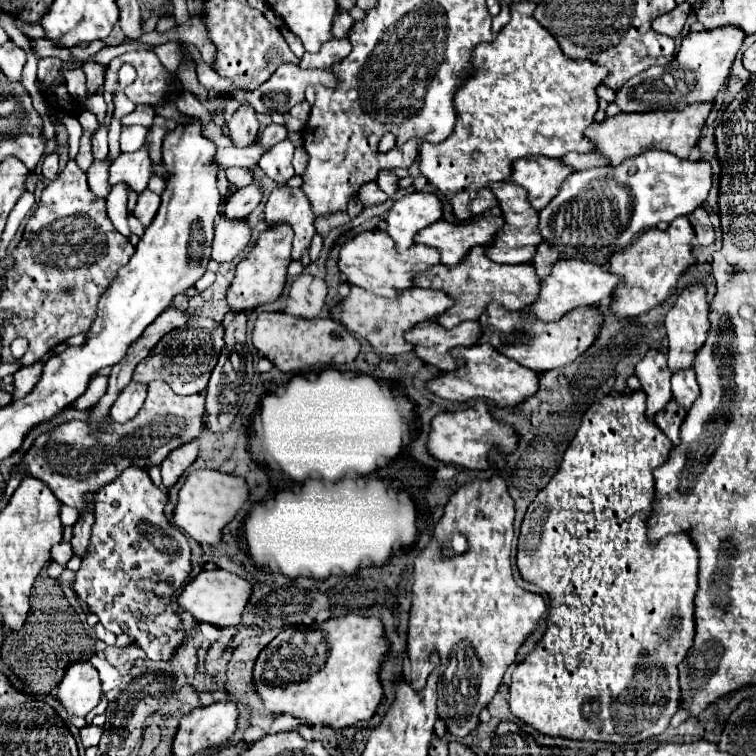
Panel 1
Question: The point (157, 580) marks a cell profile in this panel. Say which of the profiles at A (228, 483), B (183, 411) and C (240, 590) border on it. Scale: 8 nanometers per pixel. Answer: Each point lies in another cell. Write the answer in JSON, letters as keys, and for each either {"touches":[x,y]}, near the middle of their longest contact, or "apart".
{"A":{"touches":[177,527]},"B":{"touches":[121,472]},"C":{"touches":[176,595]}}

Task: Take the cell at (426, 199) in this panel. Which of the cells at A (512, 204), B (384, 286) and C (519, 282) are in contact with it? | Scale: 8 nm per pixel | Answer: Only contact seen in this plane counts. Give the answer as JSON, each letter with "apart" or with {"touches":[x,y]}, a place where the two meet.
{"A":"apart","B":{"touches":[393,243]},"C":"apart"}

